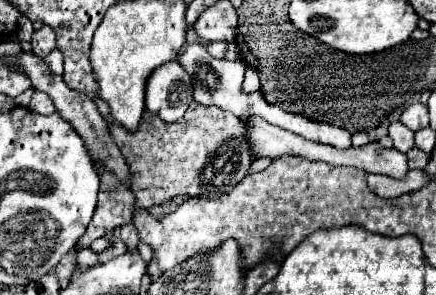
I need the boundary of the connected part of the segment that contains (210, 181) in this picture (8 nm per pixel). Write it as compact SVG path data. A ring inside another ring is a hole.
M195 101L175 123L165 123L153 113L143 111L135 133L127 133L127 129L115 125L115 121L109 121L109 133L129 165L127 185L135 195L135 213L167 203L179 193L205 199L221 197L247 175L253 163L245 141L245 125L233 113L219 107L203 107Z

